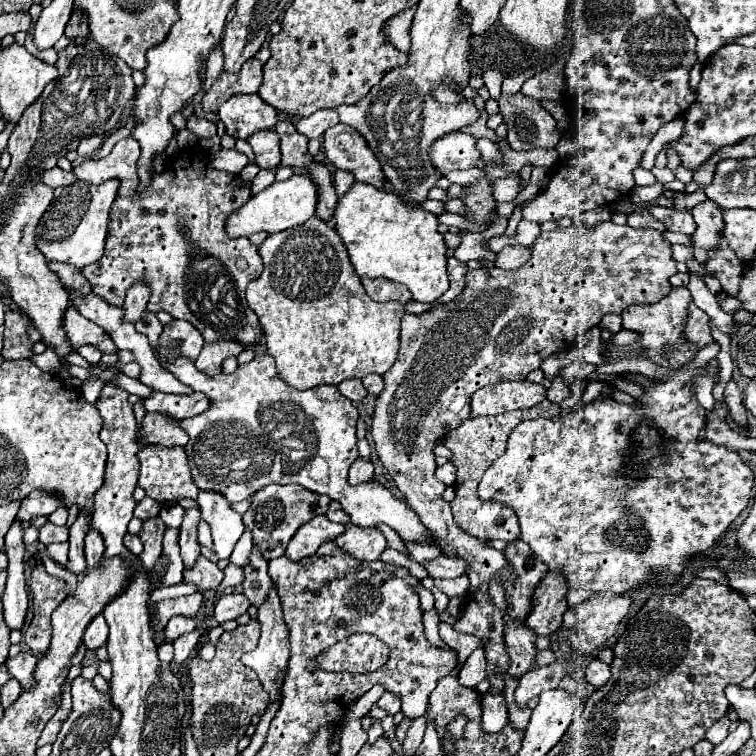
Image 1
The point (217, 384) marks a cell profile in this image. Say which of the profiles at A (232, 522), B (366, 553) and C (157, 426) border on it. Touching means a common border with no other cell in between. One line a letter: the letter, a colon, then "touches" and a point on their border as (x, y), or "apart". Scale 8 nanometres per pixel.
A: touches (218, 491)
B: touches (362, 526)
C: touches (185, 431)

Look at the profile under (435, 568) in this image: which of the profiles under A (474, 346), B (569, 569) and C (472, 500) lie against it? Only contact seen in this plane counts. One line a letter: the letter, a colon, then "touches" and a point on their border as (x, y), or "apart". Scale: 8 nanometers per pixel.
A: touches (461, 557)
B: apart
C: apart

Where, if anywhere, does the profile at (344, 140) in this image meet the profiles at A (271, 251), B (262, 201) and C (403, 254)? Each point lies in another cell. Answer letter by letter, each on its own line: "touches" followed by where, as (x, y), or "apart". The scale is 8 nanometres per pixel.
A: apart
B: apart
C: touches (370, 184)

